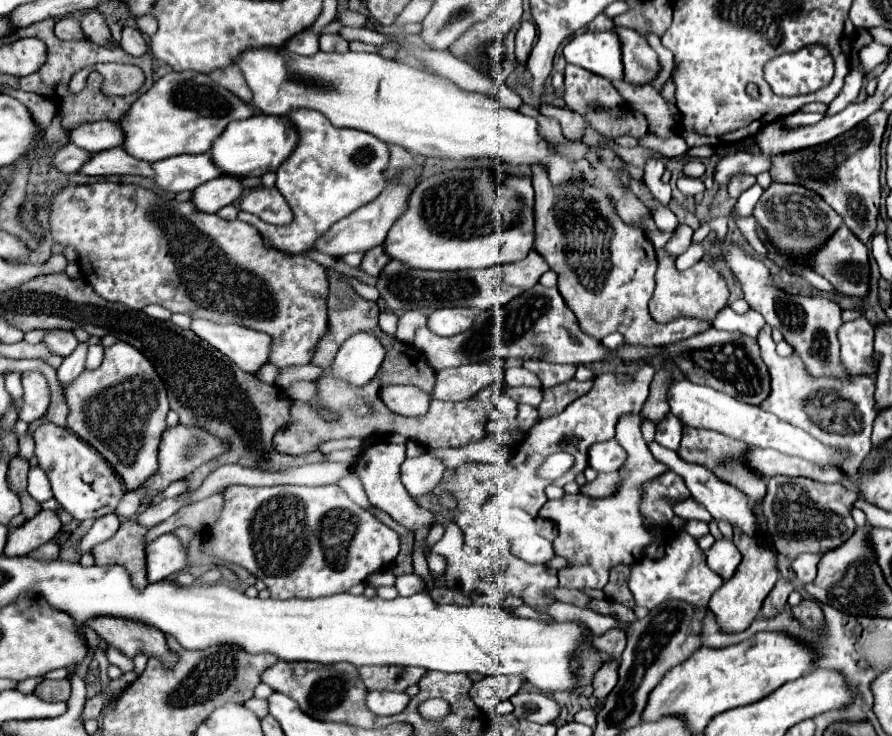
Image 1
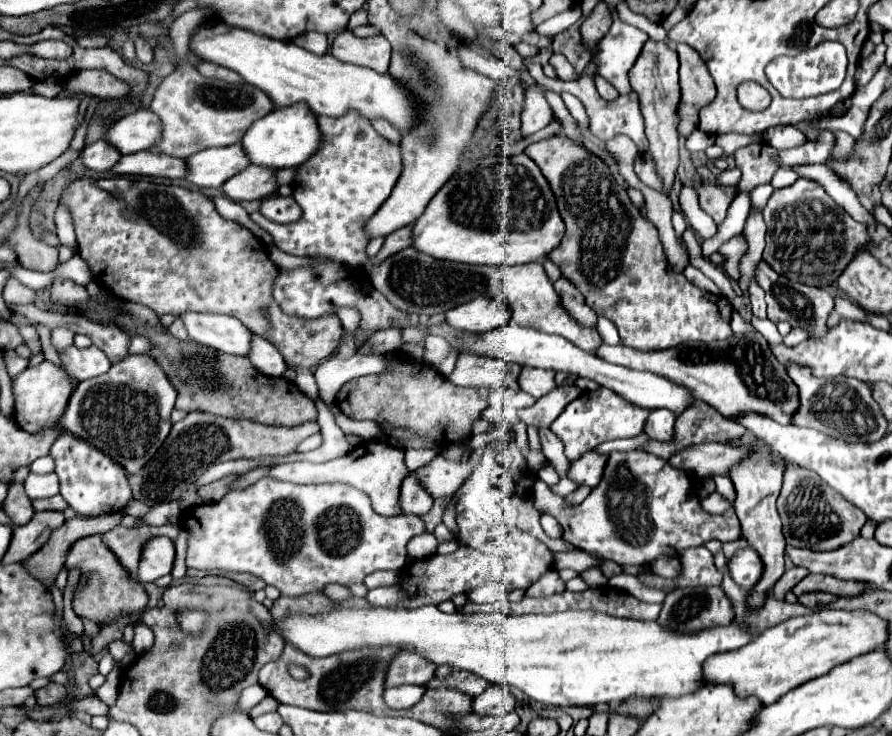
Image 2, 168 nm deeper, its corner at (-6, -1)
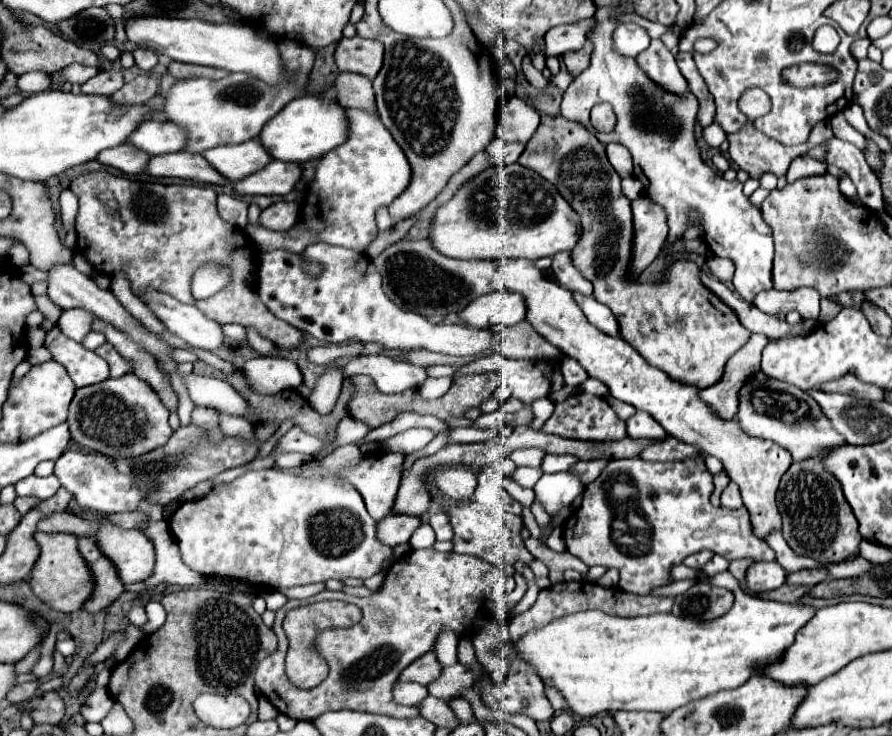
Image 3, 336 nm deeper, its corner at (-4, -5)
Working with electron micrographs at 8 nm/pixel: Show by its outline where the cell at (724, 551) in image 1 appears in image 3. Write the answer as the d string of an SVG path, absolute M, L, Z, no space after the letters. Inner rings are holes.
M754 561L746 571L746 589L750 593L764 593L778 589L786 579L786 571L776 563Z

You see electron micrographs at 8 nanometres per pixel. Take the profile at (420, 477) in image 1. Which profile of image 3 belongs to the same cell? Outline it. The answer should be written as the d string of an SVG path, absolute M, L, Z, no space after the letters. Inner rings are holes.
M390 513L378 521L378 539L392 547L408 543L420 523L420 517L408 517L406 513Z

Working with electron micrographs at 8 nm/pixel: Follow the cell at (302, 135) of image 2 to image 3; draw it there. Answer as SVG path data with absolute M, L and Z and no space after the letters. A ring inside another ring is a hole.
M302 95L292 99L268 125L264 125L264 133L260 133L258 141L270 153L272 159L280 159L286 163L306 163L310 159L320 159L324 153L332 151L346 141L346 117L344 107L338 103L330 103L318 95Z

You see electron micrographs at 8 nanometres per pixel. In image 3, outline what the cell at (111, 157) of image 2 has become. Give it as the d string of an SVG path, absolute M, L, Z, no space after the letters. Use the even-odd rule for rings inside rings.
M126 143L118 145L118 147L112 147L112 149L104 149L96 157L98 163L114 167L114 169L126 173L126 175L142 173L148 159L150 159L148 153L142 153L142 151L138 151L138 149L134 149L132 145L126 145Z

